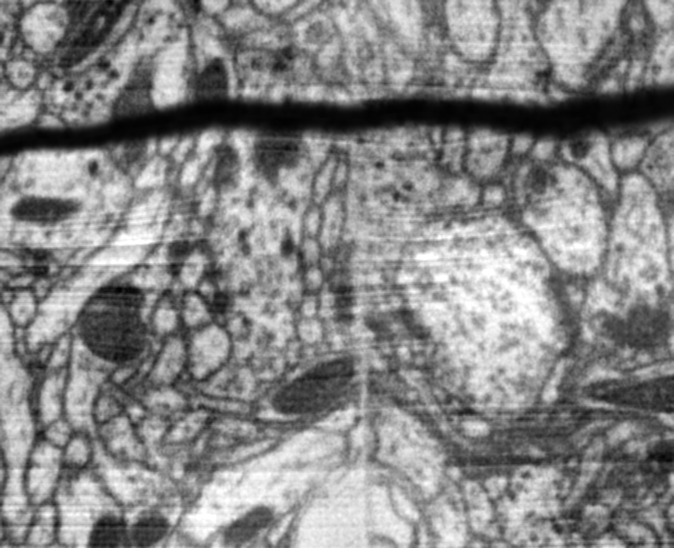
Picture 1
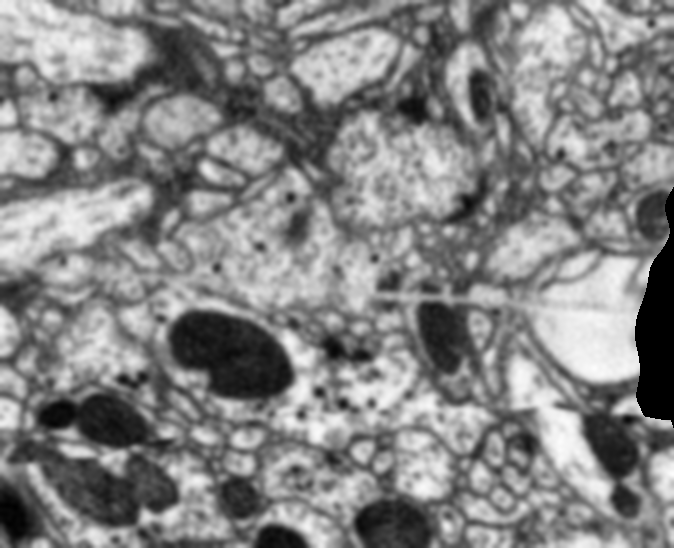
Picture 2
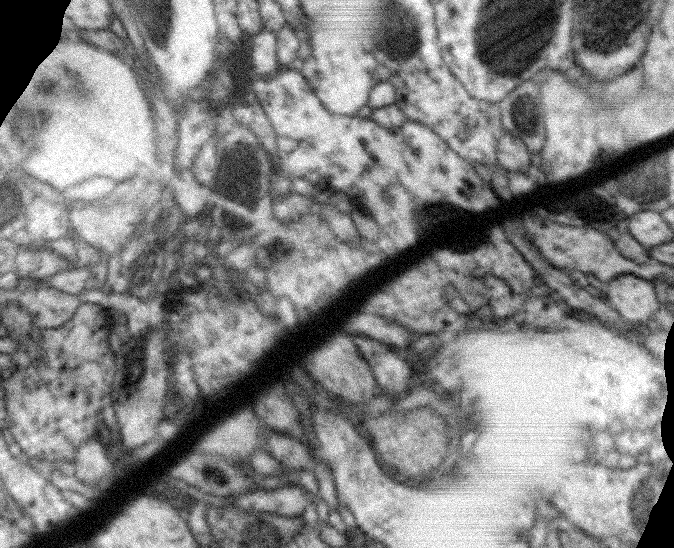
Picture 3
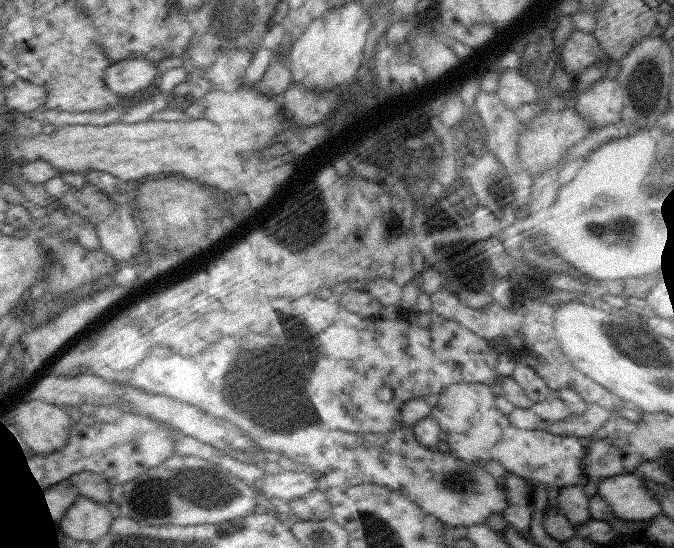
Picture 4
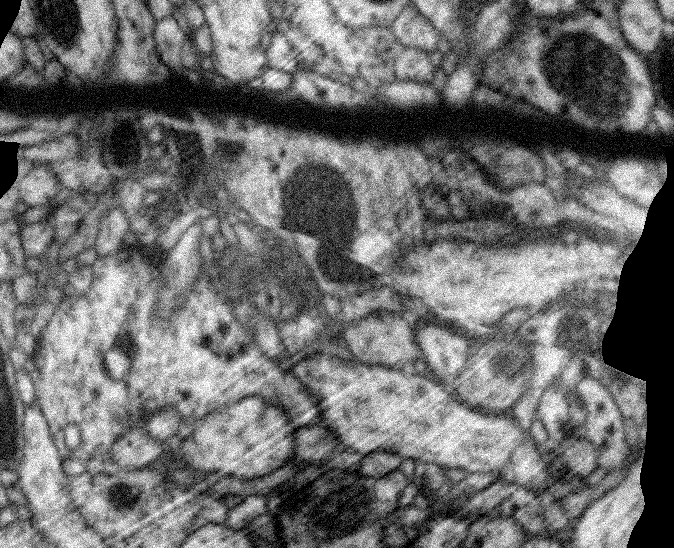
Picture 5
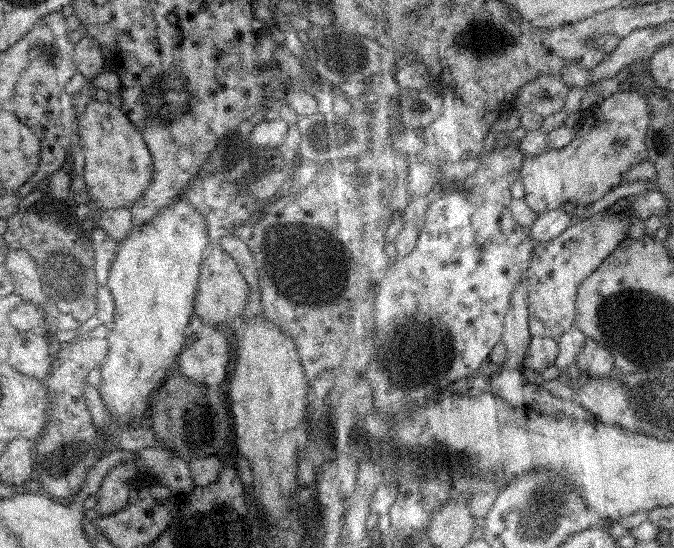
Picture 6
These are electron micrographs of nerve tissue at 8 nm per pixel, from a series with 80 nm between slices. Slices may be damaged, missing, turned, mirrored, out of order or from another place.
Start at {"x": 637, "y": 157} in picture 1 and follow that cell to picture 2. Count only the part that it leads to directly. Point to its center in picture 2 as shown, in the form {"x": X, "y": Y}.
{"x": 257, "y": 6}

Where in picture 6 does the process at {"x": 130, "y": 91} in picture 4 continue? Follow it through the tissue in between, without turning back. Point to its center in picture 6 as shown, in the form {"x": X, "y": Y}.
{"x": 28, "y": 354}

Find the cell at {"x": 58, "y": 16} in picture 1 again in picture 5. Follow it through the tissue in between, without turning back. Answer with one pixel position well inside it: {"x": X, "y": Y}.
{"x": 641, "y": 21}

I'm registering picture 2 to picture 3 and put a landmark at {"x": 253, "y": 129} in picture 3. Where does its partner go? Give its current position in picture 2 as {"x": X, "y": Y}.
{"x": 449, "y": 381}

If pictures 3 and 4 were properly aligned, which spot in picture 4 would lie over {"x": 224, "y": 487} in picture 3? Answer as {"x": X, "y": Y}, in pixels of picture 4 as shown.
{"x": 287, "y": 22}

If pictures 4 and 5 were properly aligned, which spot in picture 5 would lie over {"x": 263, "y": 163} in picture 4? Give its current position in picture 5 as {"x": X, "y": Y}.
{"x": 377, "y": 358}

